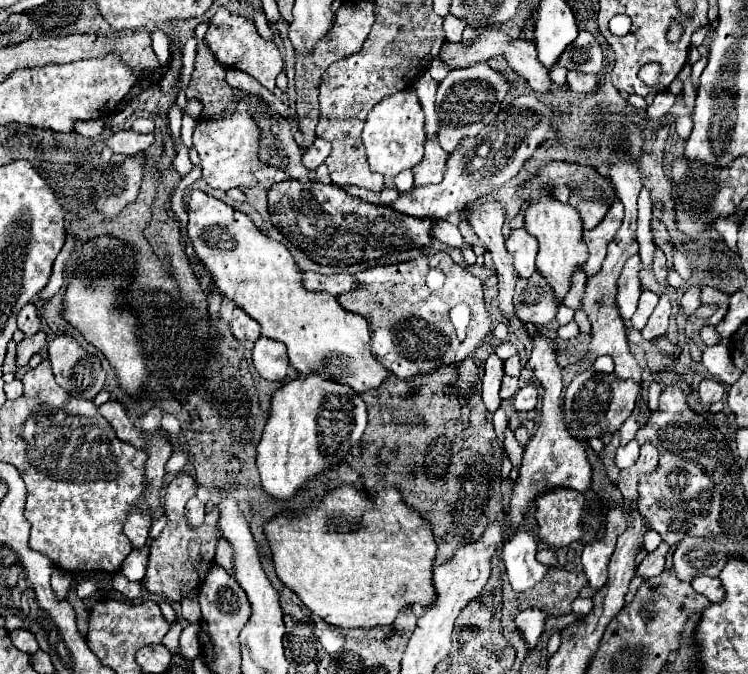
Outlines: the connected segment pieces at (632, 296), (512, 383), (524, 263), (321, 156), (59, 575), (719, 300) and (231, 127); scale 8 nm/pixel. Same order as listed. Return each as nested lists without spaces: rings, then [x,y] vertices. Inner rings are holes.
[[[637,253],[637,255],[629,257],[629,261],[625,263],[625,269],[617,281],[616,303],[619,305],[623,319],[631,319],[638,306],[638,299],[641,295],[639,269],[641,269],[641,261],[639,261],[639,253]]]
[[[503,375],[503,385],[501,385],[501,399],[507,401],[509,397],[513,397],[517,393],[519,385],[517,385],[517,377],[511,375]]]
[[[515,229],[507,239],[507,251],[513,255],[515,271],[519,277],[529,279],[535,271],[535,255],[537,255],[537,241],[525,229]]]
[[[315,139],[315,143],[307,149],[303,149],[303,165],[309,169],[309,171],[315,171],[329,155],[331,151],[331,145],[329,141],[325,139]]]
[[[55,569],[53,575],[51,575],[51,589],[55,593],[55,597],[59,601],[65,601],[67,599],[67,593],[69,593],[69,587],[71,587],[71,579],[73,575],[65,569]]]
[[[707,287],[701,293],[701,299],[703,299],[703,303],[715,303],[715,305],[723,307],[723,317],[725,317],[725,313],[729,309],[729,295],[727,293],[723,293],[723,291],[715,289],[715,287]]]
[[[239,101],[235,111],[223,113],[219,121],[199,121],[193,133],[193,147],[201,159],[202,178],[214,189],[229,191],[233,187],[253,187],[257,183],[255,171],[263,167],[257,159],[259,127],[247,113],[247,103]]]

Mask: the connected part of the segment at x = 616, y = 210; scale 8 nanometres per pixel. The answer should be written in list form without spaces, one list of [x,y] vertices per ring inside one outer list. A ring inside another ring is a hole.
[[[615,199],[611,209],[607,211],[607,215],[603,217],[603,221],[595,229],[585,231],[585,243],[589,247],[589,261],[585,263],[583,269],[585,269],[587,277],[591,277],[591,273],[597,273],[601,269],[601,263],[607,253],[607,245],[615,237],[619,225],[621,225],[621,217],[623,217],[623,205],[619,199]]]

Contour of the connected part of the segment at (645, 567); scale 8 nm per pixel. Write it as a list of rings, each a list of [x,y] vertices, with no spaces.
[[[661,543],[653,553],[649,553],[637,567],[637,573],[643,577],[643,579],[649,579],[649,577],[655,577],[657,573],[661,573],[665,569],[665,555],[669,551],[669,545],[667,543]]]

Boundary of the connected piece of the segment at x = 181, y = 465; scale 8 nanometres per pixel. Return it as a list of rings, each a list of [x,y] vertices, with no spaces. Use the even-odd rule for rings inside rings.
[[[177,447],[177,449],[173,449],[171,459],[167,461],[167,471],[169,471],[169,473],[173,473],[173,475],[177,475],[177,473],[181,473],[181,471],[185,469],[187,461],[189,461],[187,453],[185,453],[181,447]]]

